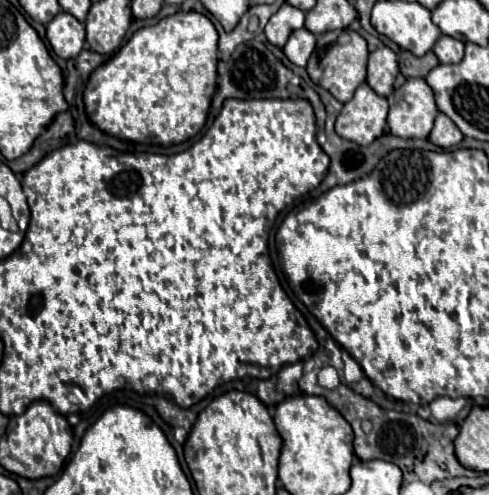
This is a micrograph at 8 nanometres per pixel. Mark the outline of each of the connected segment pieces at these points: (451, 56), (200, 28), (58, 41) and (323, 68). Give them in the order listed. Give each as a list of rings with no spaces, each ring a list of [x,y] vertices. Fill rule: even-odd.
[[[441,36],[435,42],[433,52],[441,64],[457,64],[463,60],[463,48],[465,48],[465,44],[461,40],[455,40],[451,36]]]
[[[177,12],[159,20],[155,26],[137,30],[131,40],[101,64],[83,92],[89,120],[105,134],[137,144],[173,146],[193,138],[207,120],[207,110],[217,88],[217,30],[205,14]]]
[[[59,12],[47,24],[47,40],[59,58],[75,58],[85,44],[85,26],[67,12]]]
[[[333,30],[333,32],[325,32],[317,38],[317,46],[313,50],[313,56],[309,58],[307,74],[309,78],[319,84],[321,88],[329,90],[339,102],[349,102],[353,98],[355,88],[365,82],[365,72],[367,72],[367,42],[351,30]],[[341,32],[347,34],[347,40],[341,40]]]

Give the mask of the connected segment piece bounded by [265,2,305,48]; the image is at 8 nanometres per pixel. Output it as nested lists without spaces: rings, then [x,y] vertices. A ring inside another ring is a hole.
[[[283,4],[277,12],[277,16],[273,16],[273,20],[269,20],[269,24],[265,26],[265,36],[273,46],[283,48],[287,38],[291,36],[293,30],[299,30],[305,22],[305,12],[291,6],[291,4]]]

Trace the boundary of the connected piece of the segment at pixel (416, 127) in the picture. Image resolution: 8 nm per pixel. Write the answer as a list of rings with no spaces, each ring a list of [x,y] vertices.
[[[409,78],[389,100],[389,132],[399,138],[427,138],[439,114],[433,92],[423,78]]]

